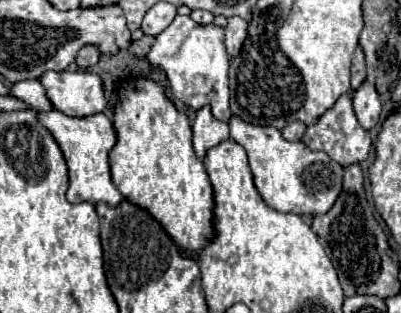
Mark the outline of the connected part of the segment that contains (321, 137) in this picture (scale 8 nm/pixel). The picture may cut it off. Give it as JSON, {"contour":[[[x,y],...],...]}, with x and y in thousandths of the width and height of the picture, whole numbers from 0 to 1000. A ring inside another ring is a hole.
{"contour":[[[853,304],[838,335],[828,348],[818,348],[798,380],[793,393],[773,399],[758,425],[758,444],[753,444],[778,482],[813,482],[838,521],[848,521],[853,534],[868,534],[868,527],[883,527],[883,521],[903,521],[918,489],[923,489],[923,470],[928,470],[928,438],[923,438],[923,419],[913,419],[888,367],[883,367],[883,348],[878,348],[878,316],[873,304]]]}

